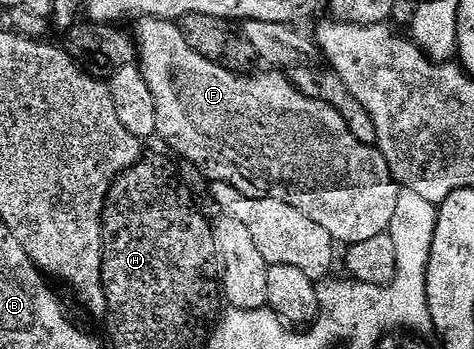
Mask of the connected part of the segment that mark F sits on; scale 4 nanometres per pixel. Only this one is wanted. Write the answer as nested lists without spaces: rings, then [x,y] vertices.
[[[139,17],[137,22],[138,27],[133,27],[132,30],[132,37],[138,47],[136,62],[142,71],[144,80],[148,80],[148,88],[152,88],[152,100],[156,100],[157,137],[163,138],[179,154],[177,156],[179,159],[196,164],[206,173],[207,178],[215,182],[227,182],[232,188],[238,189],[251,200],[271,198],[272,200],[280,200],[289,206],[295,206],[297,210],[302,210],[305,214],[309,214],[312,220],[316,220],[316,224],[320,224],[320,228],[324,228],[324,232],[328,232],[334,237],[335,243],[351,246],[352,244],[360,244],[360,240],[369,240],[372,236],[380,236],[389,231],[392,216],[396,216],[400,187],[394,181],[392,172],[388,168],[388,160],[384,160],[384,156],[379,152],[377,146],[360,144],[360,140],[356,140],[356,136],[352,136],[344,116],[340,116],[340,112],[336,112],[336,108],[324,104],[319,98],[304,96],[304,92],[296,89],[293,81],[285,73],[249,74],[235,72],[212,64],[212,60],[204,60],[204,56],[200,56],[200,52],[196,52],[188,44],[188,40],[182,34],[181,25],[175,24],[173,21],[164,18]]]

